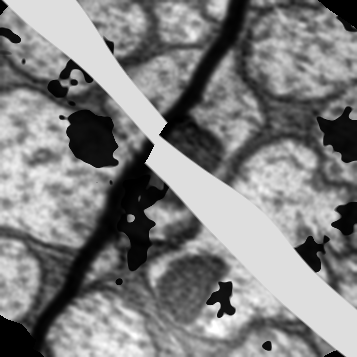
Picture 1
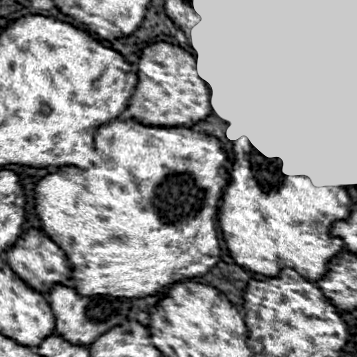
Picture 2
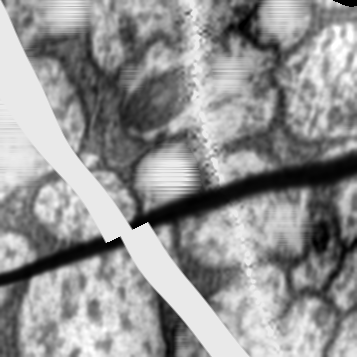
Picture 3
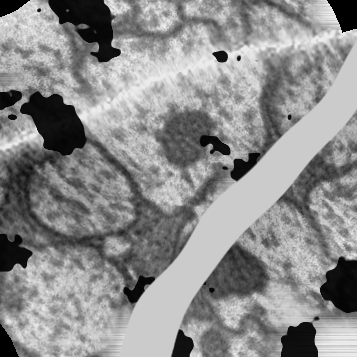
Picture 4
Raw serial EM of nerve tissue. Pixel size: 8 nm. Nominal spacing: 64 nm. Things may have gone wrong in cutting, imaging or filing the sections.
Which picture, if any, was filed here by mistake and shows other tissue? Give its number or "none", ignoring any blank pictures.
none

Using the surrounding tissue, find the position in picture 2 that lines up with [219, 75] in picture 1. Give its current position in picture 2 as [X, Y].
[163, 268]

